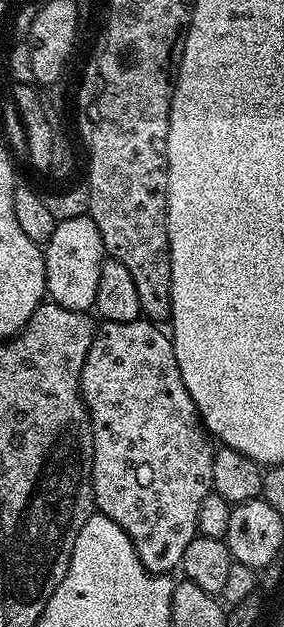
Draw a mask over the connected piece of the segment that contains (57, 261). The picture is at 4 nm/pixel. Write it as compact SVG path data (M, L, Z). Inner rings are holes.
M91 215L59 220L42 250L47 298L62 305L62 309L91 312L98 297L98 273L102 273L106 258L102 233L98 233L98 225L94 225Z

